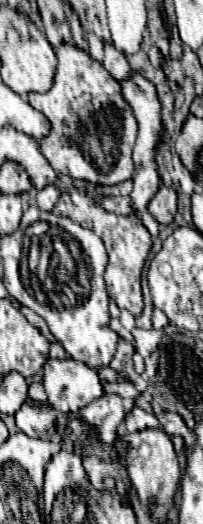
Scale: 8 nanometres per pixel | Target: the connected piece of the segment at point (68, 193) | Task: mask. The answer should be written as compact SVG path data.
M56 185L60 191L58 203L52 209L54 215L62 215L68 217L72 221L78 221L82 227L92 229L94 233L98 233L106 245L106 249L112 253L112 265L106 267L104 273L104 281L108 287L108 295L110 299L116 301L116 305L120 309L130 311L134 317L138 317L144 309L142 303L142 287L140 287L140 279L142 279L142 269L146 263L146 257L152 249L152 237L148 233L148 229L142 225L142 221L136 215L128 215L128 217L120 217L114 215L110 211L106 211L104 207L100 207L86 189L78 189L78 187L60 187Z

